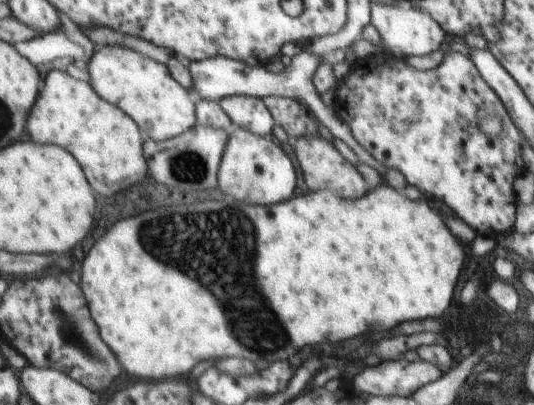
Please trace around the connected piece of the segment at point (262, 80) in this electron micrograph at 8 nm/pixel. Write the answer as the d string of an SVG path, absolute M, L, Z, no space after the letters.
M304 47L303 51L292 58L291 64L285 67L280 73L272 73L266 66L252 67L244 62L236 61L229 57L209 57L202 61L191 61L189 64L189 72L193 77L191 94L195 94L200 99L208 101L219 101L223 97L233 95L245 95L253 98L260 98L269 95L279 95L291 97L310 108L316 118L329 129L339 140L346 143L359 158L362 164L365 164L376 170L384 177L387 168L378 160L375 160L371 154L361 146L353 136L349 125L336 113L335 108L325 103L318 95L315 85L312 81L313 73L320 61L320 56L311 54Z

